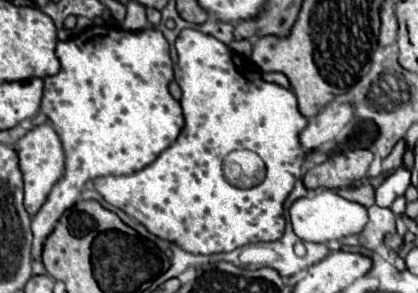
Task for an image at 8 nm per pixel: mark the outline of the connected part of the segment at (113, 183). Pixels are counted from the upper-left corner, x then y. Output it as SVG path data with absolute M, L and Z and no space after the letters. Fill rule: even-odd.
M183 29L175 43L179 61L173 69L175 81L181 87L181 107L185 115L185 127L177 141L165 149L151 165L133 173L133 175L107 175L95 179L95 189L103 199L129 213L141 225L145 225L153 235L167 239L189 253L195 255L213 255L223 251L233 251L237 247L259 243L259 241L277 241L285 229L283 203L291 193L297 175L301 173L301 163L305 149L301 147L299 135L307 125L307 119L297 109L297 99L291 89L283 89L275 83L261 79L261 73L251 65L249 59L243 59L221 41L211 35L205 35L195 29ZM235 149L255 151L267 167L267 177L263 183L251 189L239 189L227 183L223 177L223 157Z

